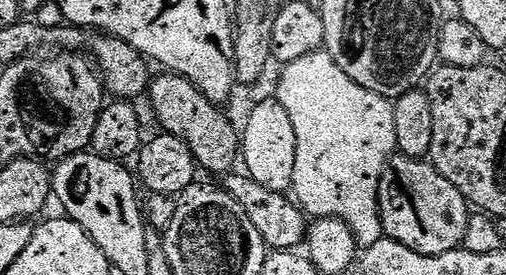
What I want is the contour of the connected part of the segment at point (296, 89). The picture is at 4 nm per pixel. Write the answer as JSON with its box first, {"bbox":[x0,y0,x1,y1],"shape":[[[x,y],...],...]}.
{"bbox":[275,49,397,248],"shape":[[[323,49],[286,63],[280,70],[275,96],[287,109],[295,127],[295,167],[291,191],[296,202],[310,216],[341,219],[349,227],[358,248],[378,243],[385,230],[377,204],[377,179],[389,156],[397,151],[393,103],[386,96],[363,89],[363,85],[351,81],[351,77],[347,77],[347,73]]]}

